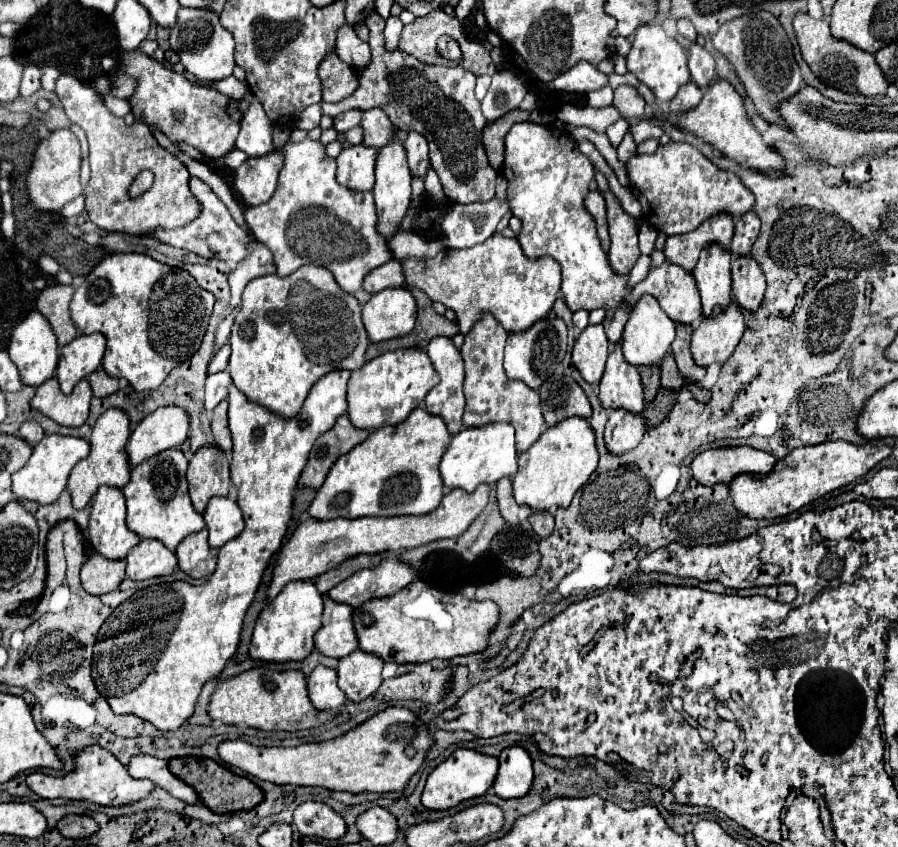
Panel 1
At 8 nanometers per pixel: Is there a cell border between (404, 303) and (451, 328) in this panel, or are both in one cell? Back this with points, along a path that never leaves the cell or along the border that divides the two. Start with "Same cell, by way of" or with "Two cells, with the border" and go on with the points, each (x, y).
Two cells, with the border (369, 343), (380, 343), (394, 338), (401, 338), (402, 336), (407, 336), (415, 328), (417, 302), (414, 300), (412, 293), (404, 287)

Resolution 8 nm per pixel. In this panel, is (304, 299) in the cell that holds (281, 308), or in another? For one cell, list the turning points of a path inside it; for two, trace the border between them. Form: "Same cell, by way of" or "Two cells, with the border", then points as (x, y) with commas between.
Same cell, by way of (293, 303)

